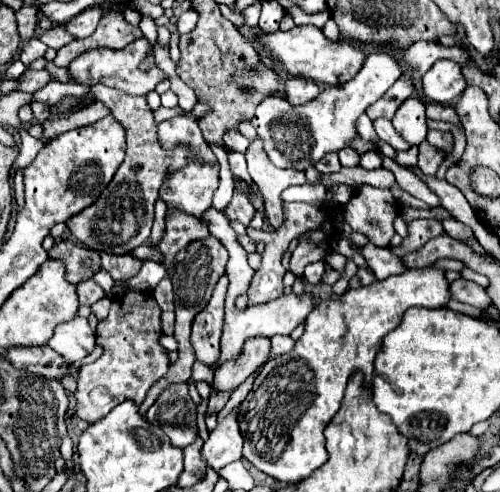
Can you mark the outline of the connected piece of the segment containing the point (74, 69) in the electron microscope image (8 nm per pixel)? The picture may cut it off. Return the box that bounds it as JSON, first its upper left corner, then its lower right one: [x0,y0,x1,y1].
[68,36,166,96]

